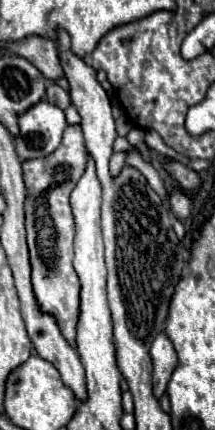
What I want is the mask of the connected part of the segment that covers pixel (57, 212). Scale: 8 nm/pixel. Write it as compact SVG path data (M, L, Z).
M70 125L64 131L62 145L56 149L56 153L50 153L48 157L40 159L28 159L24 169L24 183L26 183L26 235L28 235L28 249L30 249L30 265L32 265L32 289L36 303L40 311L52 315L58 323L60 333L64 339L76 349L76 323L80 317L80 279L72 267L74 259L74 215L70 207L70 193L76 187L78 179L82 177L88 163L88 151L84 149L84 137L80 133L80 127Z

